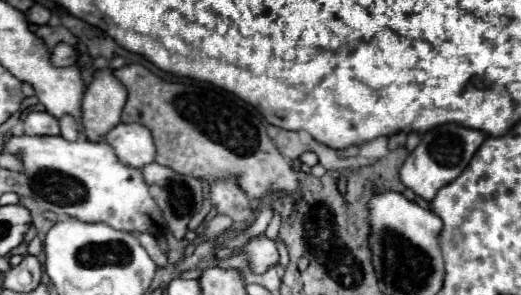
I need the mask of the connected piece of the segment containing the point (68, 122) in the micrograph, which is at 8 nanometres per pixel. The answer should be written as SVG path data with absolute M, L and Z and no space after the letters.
M64 116L60 118L60 128L62 128L62 136L66 140L78 140L80 134L78 134L78 124L72 116Z

